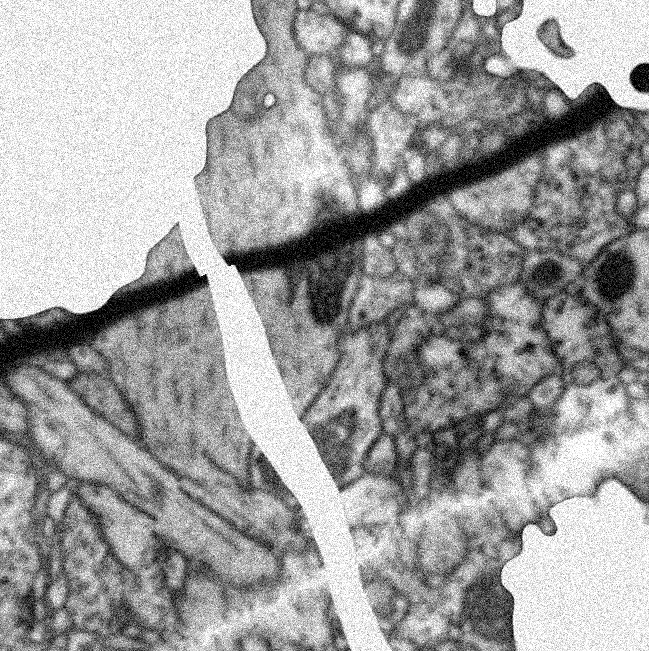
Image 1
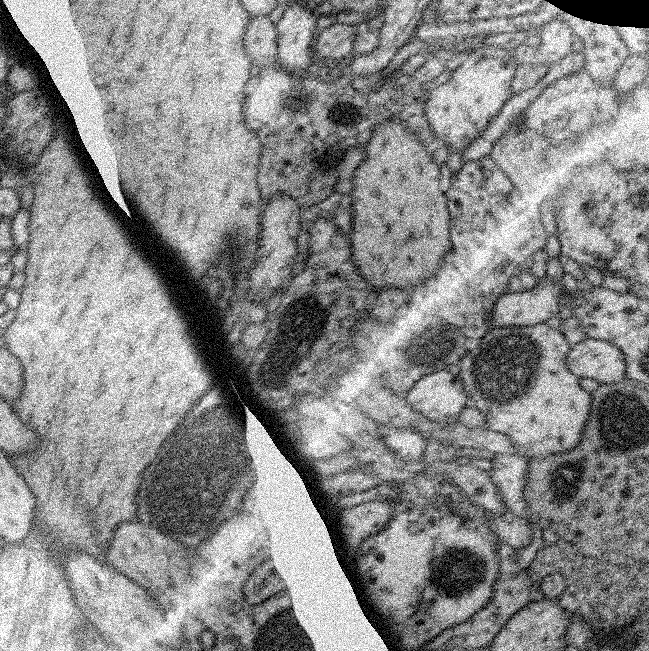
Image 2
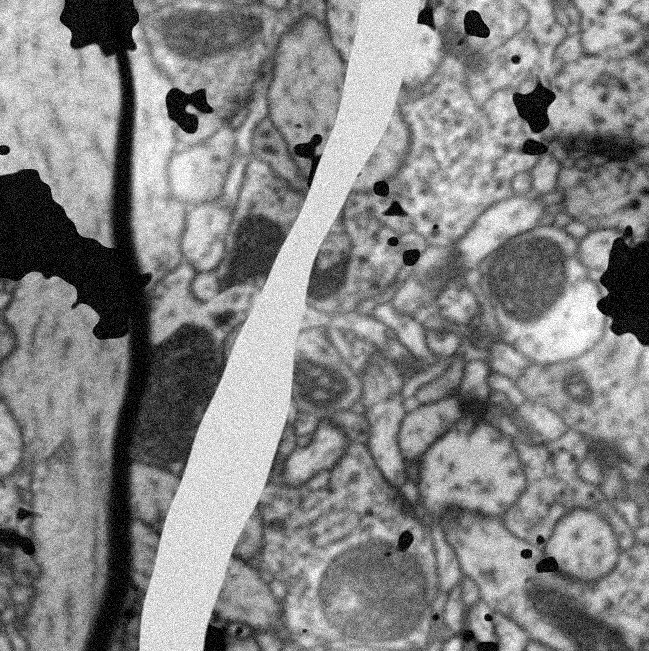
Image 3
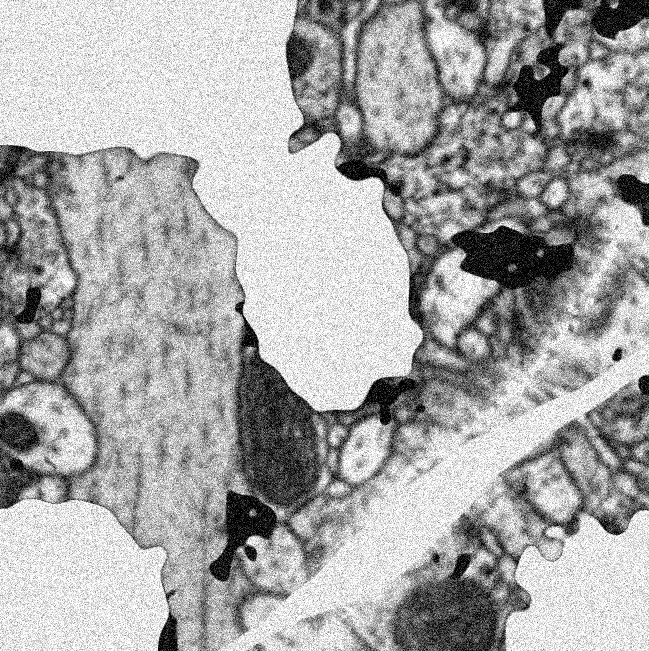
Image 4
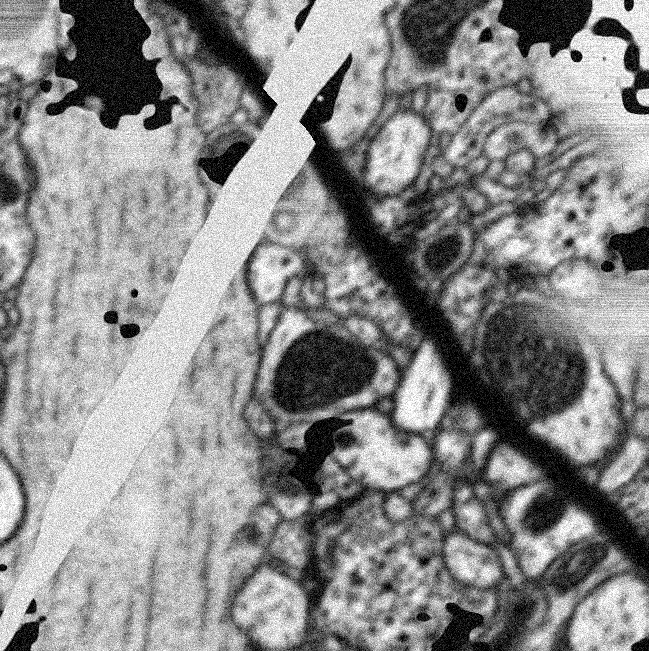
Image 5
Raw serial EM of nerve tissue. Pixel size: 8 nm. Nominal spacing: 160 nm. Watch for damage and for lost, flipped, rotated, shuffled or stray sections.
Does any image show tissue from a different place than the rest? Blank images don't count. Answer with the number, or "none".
none

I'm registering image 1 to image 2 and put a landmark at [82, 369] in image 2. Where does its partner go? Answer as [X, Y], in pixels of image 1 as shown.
[168, 392]

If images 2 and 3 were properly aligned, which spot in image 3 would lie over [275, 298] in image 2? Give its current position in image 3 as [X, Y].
[230, 218]

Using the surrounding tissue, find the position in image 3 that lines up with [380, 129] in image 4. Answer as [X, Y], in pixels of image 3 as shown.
[292, 118]

